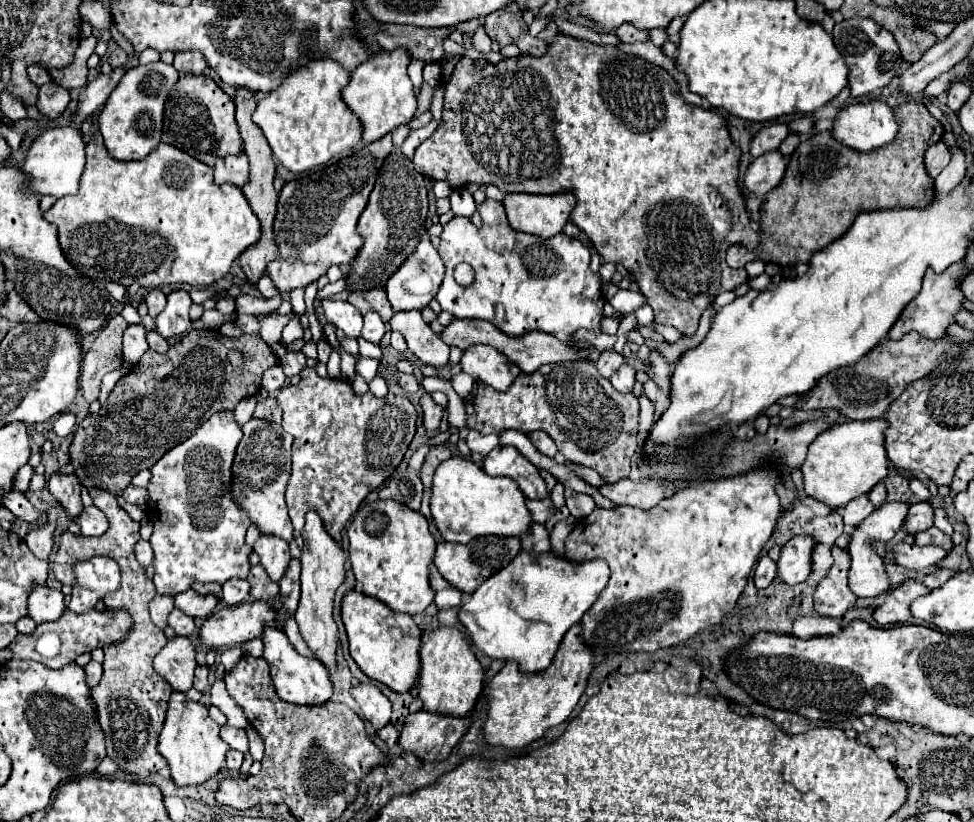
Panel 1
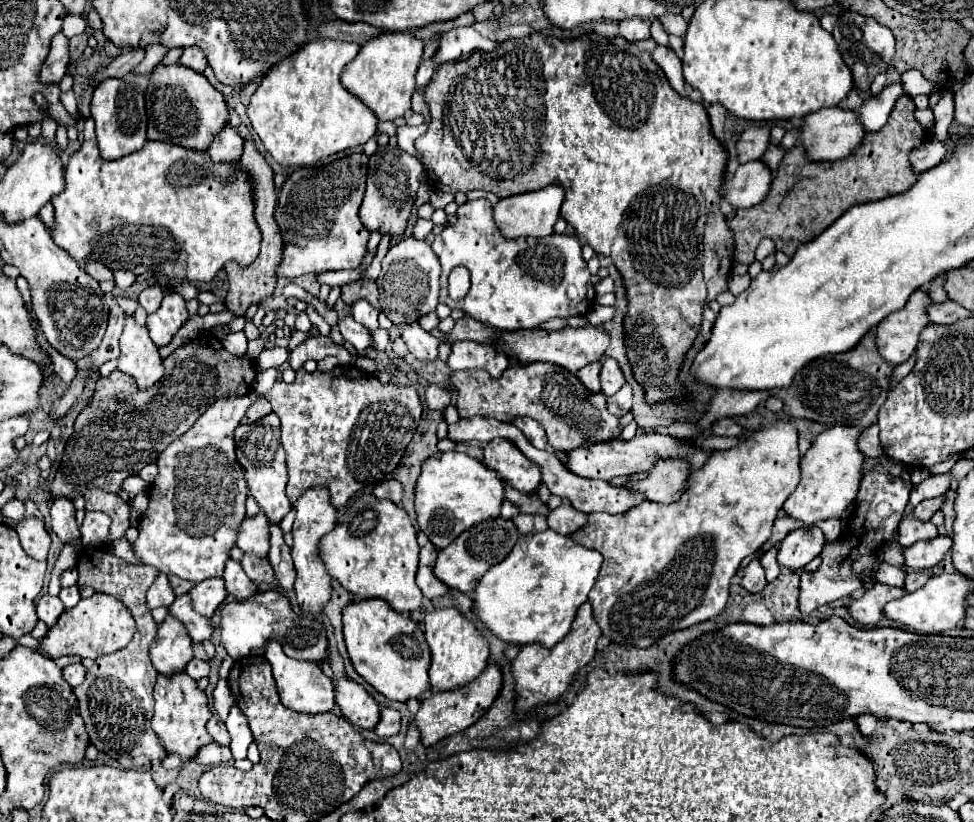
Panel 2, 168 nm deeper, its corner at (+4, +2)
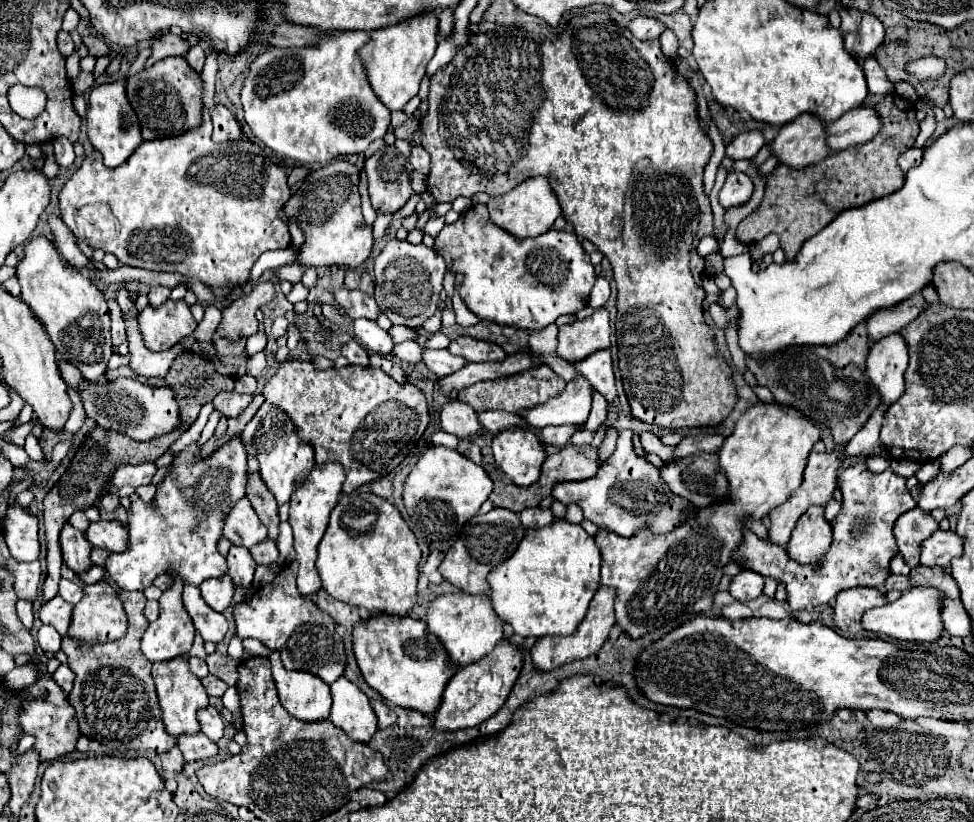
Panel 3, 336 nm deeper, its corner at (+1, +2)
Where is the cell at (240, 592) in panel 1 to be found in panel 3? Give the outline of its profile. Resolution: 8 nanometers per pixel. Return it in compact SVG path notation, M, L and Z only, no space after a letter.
M232 545L226 559L228 559L228 575L234 579L234 585L248 587L256 571L256 561L252 559L250 551L246 547Z

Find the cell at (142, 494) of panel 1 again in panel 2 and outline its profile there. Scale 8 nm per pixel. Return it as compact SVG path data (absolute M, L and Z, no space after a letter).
M133 475L133 477L125 479L125 483L123 483L123 491L125 491L129 497L135 497L135 495L147 491L147 483L145 483L139 475Z

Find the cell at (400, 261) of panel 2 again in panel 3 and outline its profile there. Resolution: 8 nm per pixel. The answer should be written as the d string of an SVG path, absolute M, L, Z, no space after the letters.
M392 239L386 243L382 253L374 261L374 283L376 283L376 303L380 311L388 315L392 325L422 327L422 323L432 317L438 309L438 299L442 291L442 277L446 273L444 259L426 245L412 245L408 241Z

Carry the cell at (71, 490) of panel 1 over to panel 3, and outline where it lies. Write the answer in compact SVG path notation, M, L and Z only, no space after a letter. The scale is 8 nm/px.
M70 523L62 529L60 535L62 543L62 555L64 563L80 577L80 573L88 571L92 561L90 561L90 543L84 537L84 531L74 529Z

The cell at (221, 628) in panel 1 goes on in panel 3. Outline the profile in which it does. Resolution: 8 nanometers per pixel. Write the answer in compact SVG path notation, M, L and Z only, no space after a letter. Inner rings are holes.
M296 561L286 563L284 567L280 567L280 573L274 577L270 585L258 587L250 599L238 603L234 607L234 619L238 627L236 631L240 639L254 637L262 641L270 651L292 649L294 671L312 673L330 685L338 677L342 677L346 669L344 641L336 633L334 619L330 619L328 613L320 611L314 601L300 595L300 591L296 589L296 573L298 573ZM292 643L294 647L290 647Z

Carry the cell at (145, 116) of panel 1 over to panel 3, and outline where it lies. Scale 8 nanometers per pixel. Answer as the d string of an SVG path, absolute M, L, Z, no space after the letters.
M114 81L114 83L104 83L104 85L92 87L90 97L88 97L86 133L88 133L90 145L102 153L104 165L108 169L122 165L134 153L134 149L142 143L140 125L134 115L134 109L130 107L130 103L126 99L124 81Z

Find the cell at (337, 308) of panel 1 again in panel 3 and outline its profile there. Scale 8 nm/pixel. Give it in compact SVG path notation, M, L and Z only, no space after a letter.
M356 319L354 321L354 333L356 337L360 339L360 343L370 349L372 353L378 353L378 355L392 355L392 347L394 347L394 341L390 337L388 331L380 329L376 321L370 321L370 319Z

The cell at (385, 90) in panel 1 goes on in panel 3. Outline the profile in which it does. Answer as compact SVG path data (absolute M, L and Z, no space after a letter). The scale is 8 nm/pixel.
M428 11L428 15L416 15L416 19L376 29L370 37L370 43L360 49L370 85L390 111L402 111L402 107L418 95L420 81L426 75L426 65L434 57L438 45L438 17L434 11Z

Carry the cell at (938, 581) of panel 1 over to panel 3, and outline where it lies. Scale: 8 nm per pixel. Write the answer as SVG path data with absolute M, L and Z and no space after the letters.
M890 575L884 583L884 591L892 591L892 589L906 591L908 589L908 577L906 575Z

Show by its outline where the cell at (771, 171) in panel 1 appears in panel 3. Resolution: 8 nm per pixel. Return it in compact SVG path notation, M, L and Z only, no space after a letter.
M728 173L724 187L718 193L718 201L724 209L744 205L754 191L754 183L746 173Z

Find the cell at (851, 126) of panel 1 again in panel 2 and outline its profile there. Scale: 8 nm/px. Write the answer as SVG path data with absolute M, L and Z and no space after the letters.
M829 107L815 113L809 113L805 117L805 123L801 127L801 143L807 149L809 159L813 161L835 161L845 155L851 155L865 137L865 127L861 127L861 121L857 119L857 111L853 109L841 109L841 107Z

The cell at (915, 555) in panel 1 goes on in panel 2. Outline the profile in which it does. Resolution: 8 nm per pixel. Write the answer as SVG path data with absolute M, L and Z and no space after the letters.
M935 537L931 541L917 541L915 545L903 549L903 557L905 557L903 565L905 569L927 571L945 557L951 545L953 545L951 537Z

